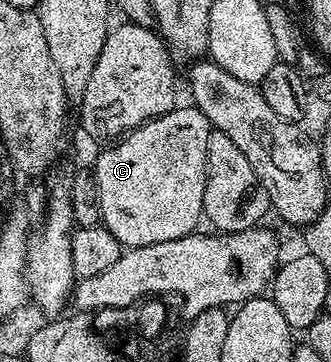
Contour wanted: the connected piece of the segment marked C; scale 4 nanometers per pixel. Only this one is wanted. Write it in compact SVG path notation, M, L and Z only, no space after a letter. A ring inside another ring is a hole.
M177 105L165 115L151 119L140 127L117 138L96 159L94 174L98 185L100 221L118 237L121 248L158 245L158 241L174 241L197 230L204 214L206 189L206 141L210 141L213 127L195 105Z

